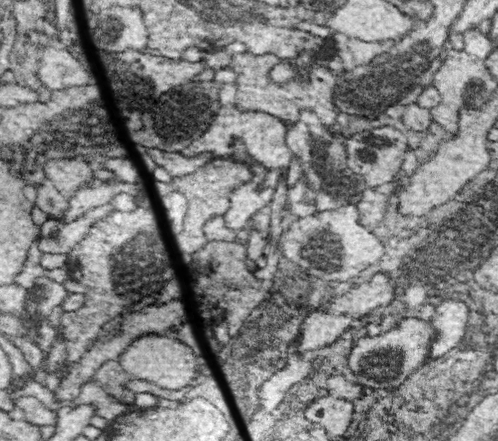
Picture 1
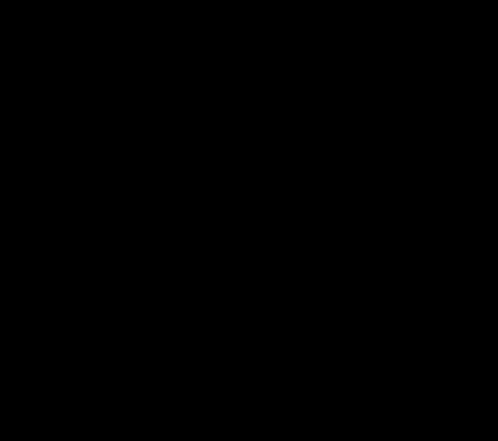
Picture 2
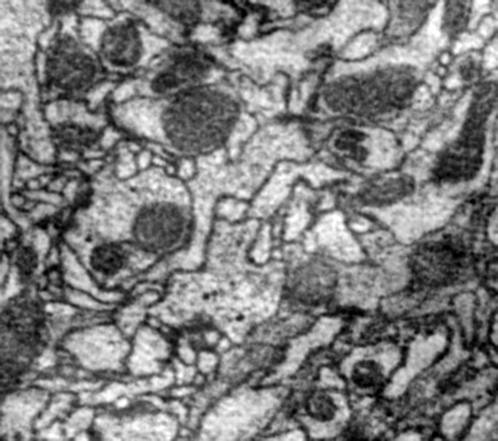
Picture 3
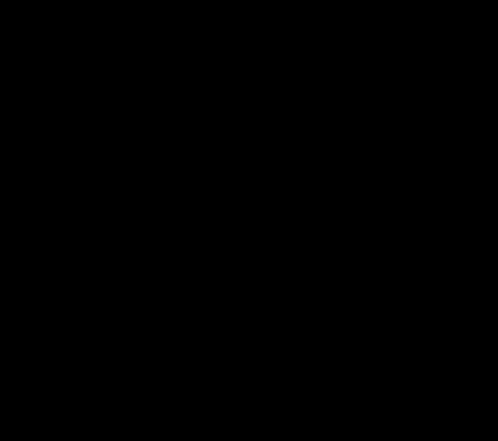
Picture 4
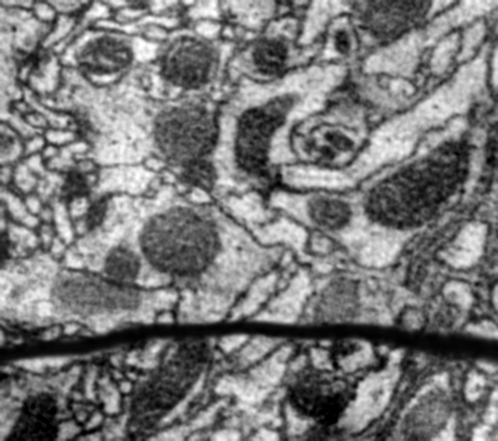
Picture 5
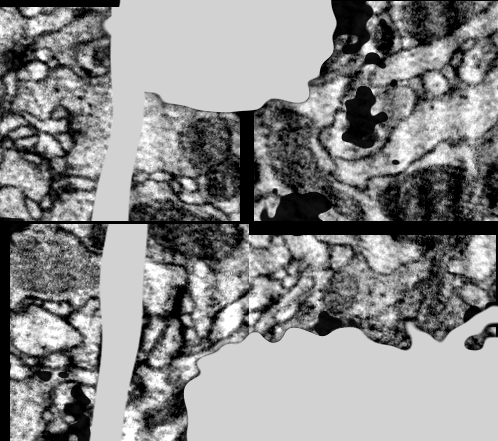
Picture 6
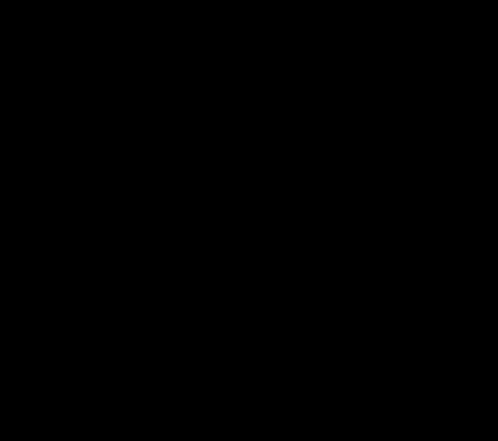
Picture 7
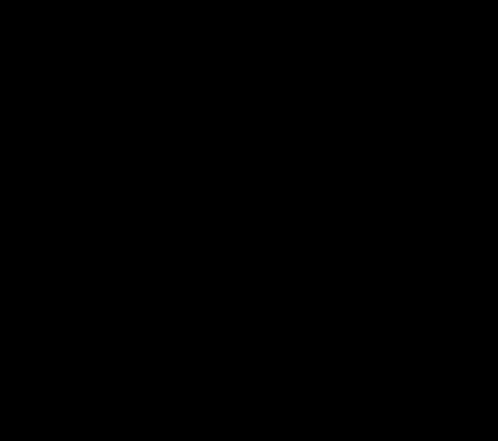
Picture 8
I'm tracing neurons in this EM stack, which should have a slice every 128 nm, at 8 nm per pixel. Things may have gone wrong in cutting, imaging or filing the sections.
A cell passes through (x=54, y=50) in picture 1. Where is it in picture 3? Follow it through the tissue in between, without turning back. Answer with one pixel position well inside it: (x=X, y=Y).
(x=7, y=106)

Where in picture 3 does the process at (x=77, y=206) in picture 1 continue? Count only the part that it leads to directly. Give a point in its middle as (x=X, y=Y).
(x=15, y=336)

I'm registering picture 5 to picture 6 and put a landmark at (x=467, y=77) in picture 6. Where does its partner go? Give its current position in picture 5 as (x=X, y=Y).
(x=432, y=79)

